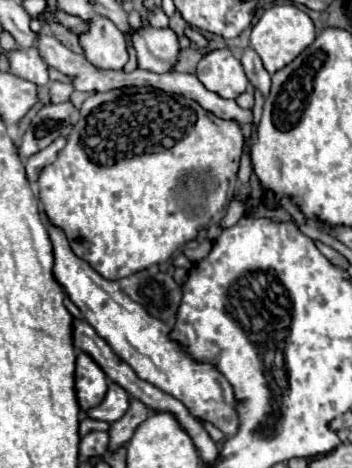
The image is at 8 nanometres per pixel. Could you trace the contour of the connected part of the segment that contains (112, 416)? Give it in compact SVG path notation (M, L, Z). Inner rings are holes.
M109 383L109 391L105 395L105 399L87 411L87 415L91 419L99 419L99 421L107 421L107 423L113 423L117 421L119 417L123 417L123 413L127 411L129 407L129 395L123 387L119 387L117 383Z

